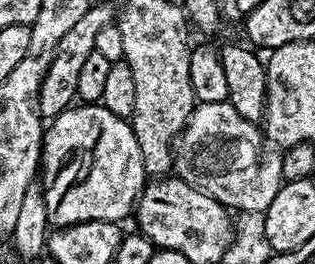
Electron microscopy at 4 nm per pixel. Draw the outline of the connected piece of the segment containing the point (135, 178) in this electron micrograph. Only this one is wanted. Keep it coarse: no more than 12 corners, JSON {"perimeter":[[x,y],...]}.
{"perimeter":[[65,108],[42,137],[54,228],[125,221],[148,183],[129,119]]}

